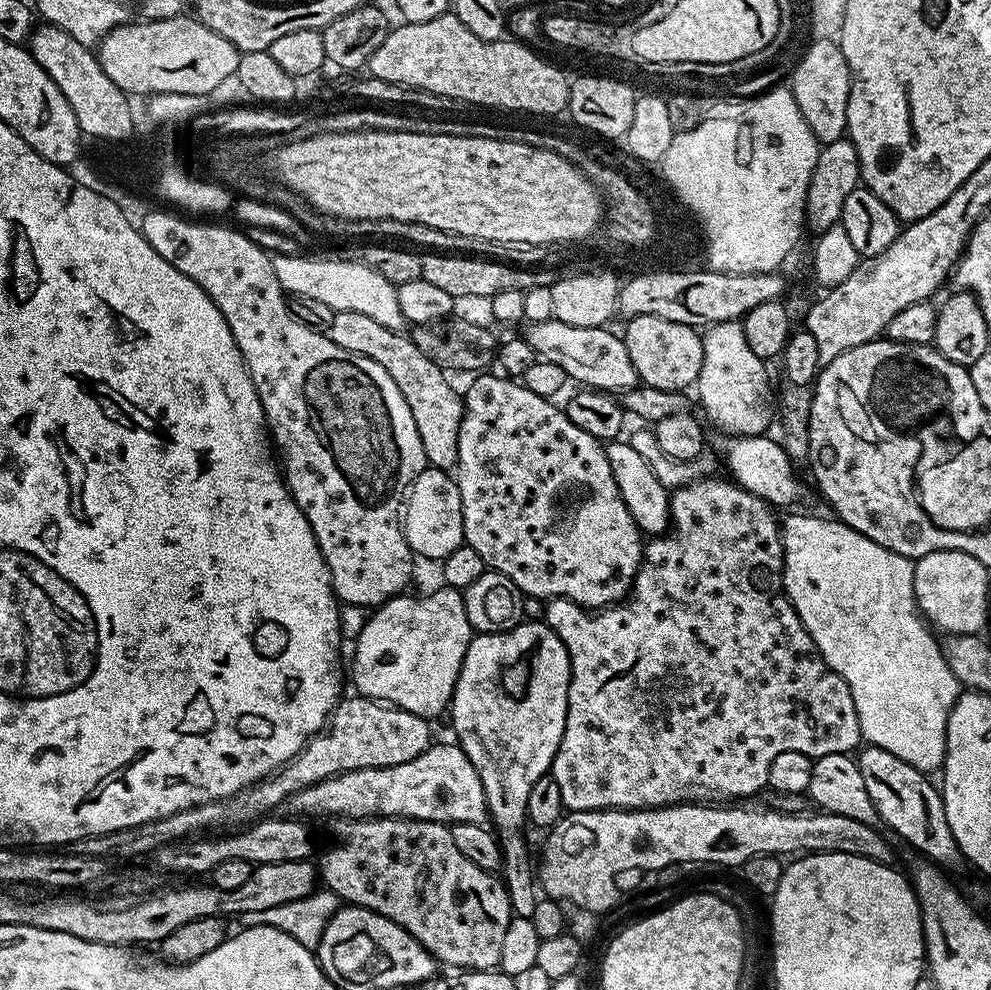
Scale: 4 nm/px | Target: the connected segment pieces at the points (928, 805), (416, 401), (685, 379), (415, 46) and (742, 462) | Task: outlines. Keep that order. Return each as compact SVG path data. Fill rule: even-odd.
M867 745L863 747L857 755L856 761L862 778L866 785L868 796L872 800L876 812L880 816L881 823L892 828L906 843L912 848L917 848L921 857L927 858L941 869L965 867L966 861L960 852L958 842L950 830L950 822L946 822L946 810L944 809L944 798L939 787L931 784L929 777L920 772L914 766L910 766L897 755L890 754L888 750L881 747Z
M334 312L334 322L330 322L326 334L334 346L342 346L342 350L350 350L378 362L378 366L382 366L382 370L394 378L394 386L402 390L402 398L406 398L406 406L410 406L410 414L414 414L425 461L433 468L455 469L464 402L461 393L456 393L451 382L444 377L447 376L445 369L422 354L411 335L390 330L366 314Z
M635 316L623 326L624 345L630 350L630 362L634 362L634 370L640 375L640 384L649 384L658 390L684 392L699 381L704 341L697 329L653 316Z
M451 14L442 18L434 18L431 22L401 23L399 27L393 27L388 33L386 42L382 42L382 46L378 46L378 50L374 50L370 61L370 69L372 68L370 72L373 77L382 79L384 82L404 84L406 87L432 92L434 95L443 96L449 101L465 100L468 104L485 104L488 108L509 108L512 112L533 112L536 116L556 116L560 111L563 113L568 107L569 77L564 77L562 69L555 68L548 60L543 60L538 53L532 52L536 50L533 50L529 45L520 43L519 40L511 38L483 40L478 38L478 34L470 34L470 30L466 30L466 26L462 26L462 22L458 22L458 18Z
M729 435L724 444L724 460L728 463L728 473L735 483L747 492L754 493L777 509L788 508L796 504L804 496L804 484L800 481L801 473L791 464L786 450L779 439L771 435L734 436Z

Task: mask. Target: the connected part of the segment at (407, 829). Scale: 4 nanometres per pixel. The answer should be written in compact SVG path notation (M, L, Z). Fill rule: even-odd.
M381 816L366 820L348 820L340 822L336 832L340 835L341 844L332 848L321 860L318 860L318 876L326 887L339 896L341 901L358 908L369 908L402 926L407 930L424 949L434 957L441 965L449 964L452 970L467 970L469 968L491 968L495 969L502 958L502 942L506 938L506 926L512 921L512 907L508 901L508 890L493 873L482 870L470 858L466 858L458 846L454 846L454 838L450 838L450 827L429 820L405 820L395 816Z

